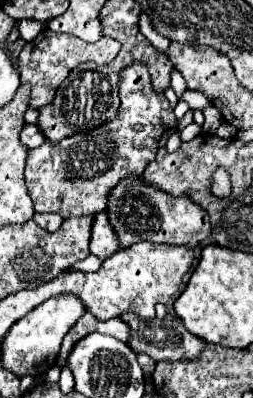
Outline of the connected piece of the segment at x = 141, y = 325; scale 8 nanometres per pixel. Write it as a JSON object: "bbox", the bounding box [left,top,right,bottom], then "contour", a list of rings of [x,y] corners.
{"bbox":[118,312,204,362],"contour":[[[124,312],[118,316],[120,320],[124,320],[130,328],[130,338],[128,338],[128,346],[136,352],[136,354],[146,354],[150,358],[154,358],[156,362],[160,360],[170,360],[176,362],[180,358],[194,358],[202,348],[204,342],[200,338],[196,338],[194,334],[190,334],[186,330],[186,326],[182,324],[182,320],[174,314],[168,314],[164,320],[160,318],[152,318],[152,320],[144,320],[138,314],[132,312]]]}

